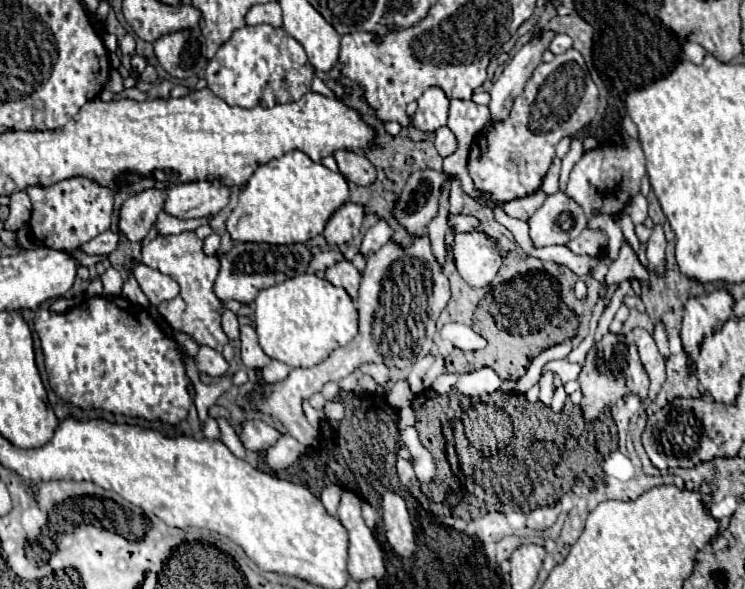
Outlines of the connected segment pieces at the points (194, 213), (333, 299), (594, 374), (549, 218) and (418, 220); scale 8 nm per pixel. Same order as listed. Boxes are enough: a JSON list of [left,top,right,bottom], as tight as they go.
[[163,181,229,219],[255,275,357,367],[579,335,649,421],[529,193,587,247],[393,169,455,235]]

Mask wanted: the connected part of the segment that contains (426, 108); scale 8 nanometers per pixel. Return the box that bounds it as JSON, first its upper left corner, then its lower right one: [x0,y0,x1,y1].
[411,87,449,133]

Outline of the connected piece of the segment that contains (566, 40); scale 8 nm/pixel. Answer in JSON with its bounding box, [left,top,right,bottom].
[549,35,571,55]

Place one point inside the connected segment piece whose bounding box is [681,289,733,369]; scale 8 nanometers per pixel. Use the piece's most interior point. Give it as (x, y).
(705, 315)

